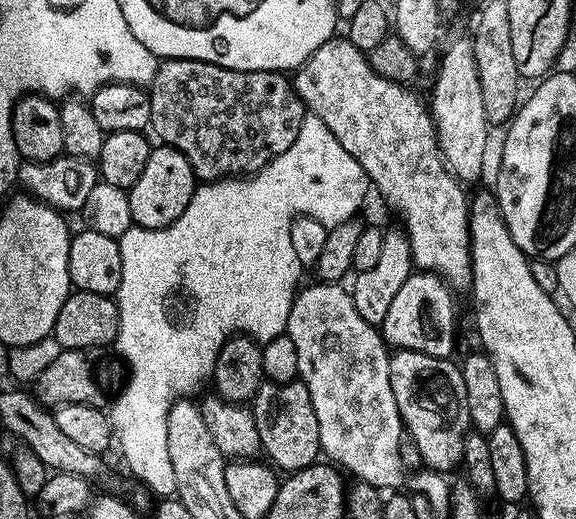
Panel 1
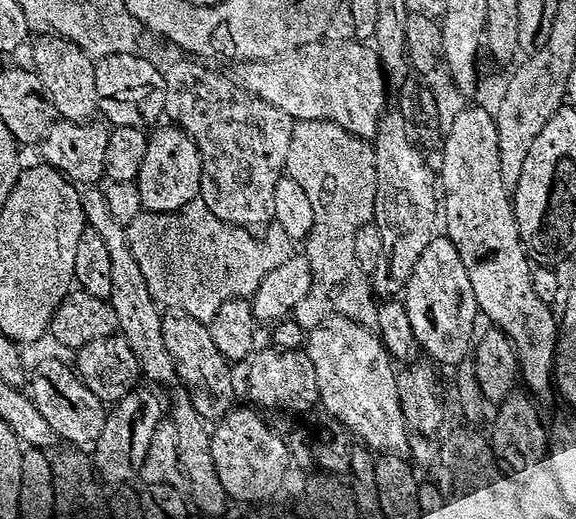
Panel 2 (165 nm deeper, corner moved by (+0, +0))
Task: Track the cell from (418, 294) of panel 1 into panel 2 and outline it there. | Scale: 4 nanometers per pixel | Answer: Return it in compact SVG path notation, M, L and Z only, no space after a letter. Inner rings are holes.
M433 235L430 246L422 250L422 258L418 258L418 266L414 266L414 274L410 274L410 282L403 290L402 299L419 351L425 352L425 357L431 358L437 365L454 366L462 362L464 356L469 355L474 344L472 331L476 328L478 309L474 290L470 286L470 277L466 275L466 266L462 266L462 258L458 258L458 250L454 250L454 242L450 242L447 235Z

